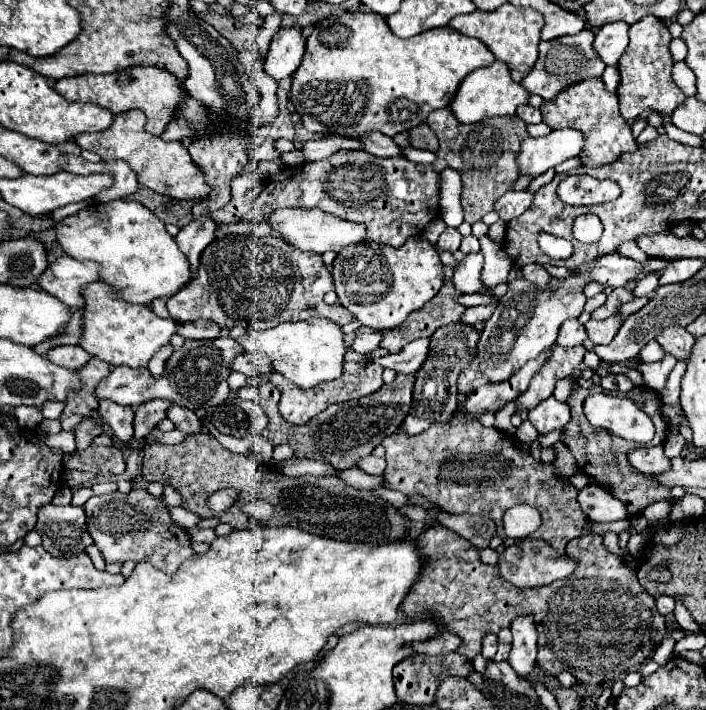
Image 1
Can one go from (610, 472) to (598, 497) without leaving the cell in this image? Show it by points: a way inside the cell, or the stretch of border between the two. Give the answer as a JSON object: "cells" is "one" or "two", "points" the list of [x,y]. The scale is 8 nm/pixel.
{"cells":"two","points":[[596,482],[601,486],[607,487]]}

